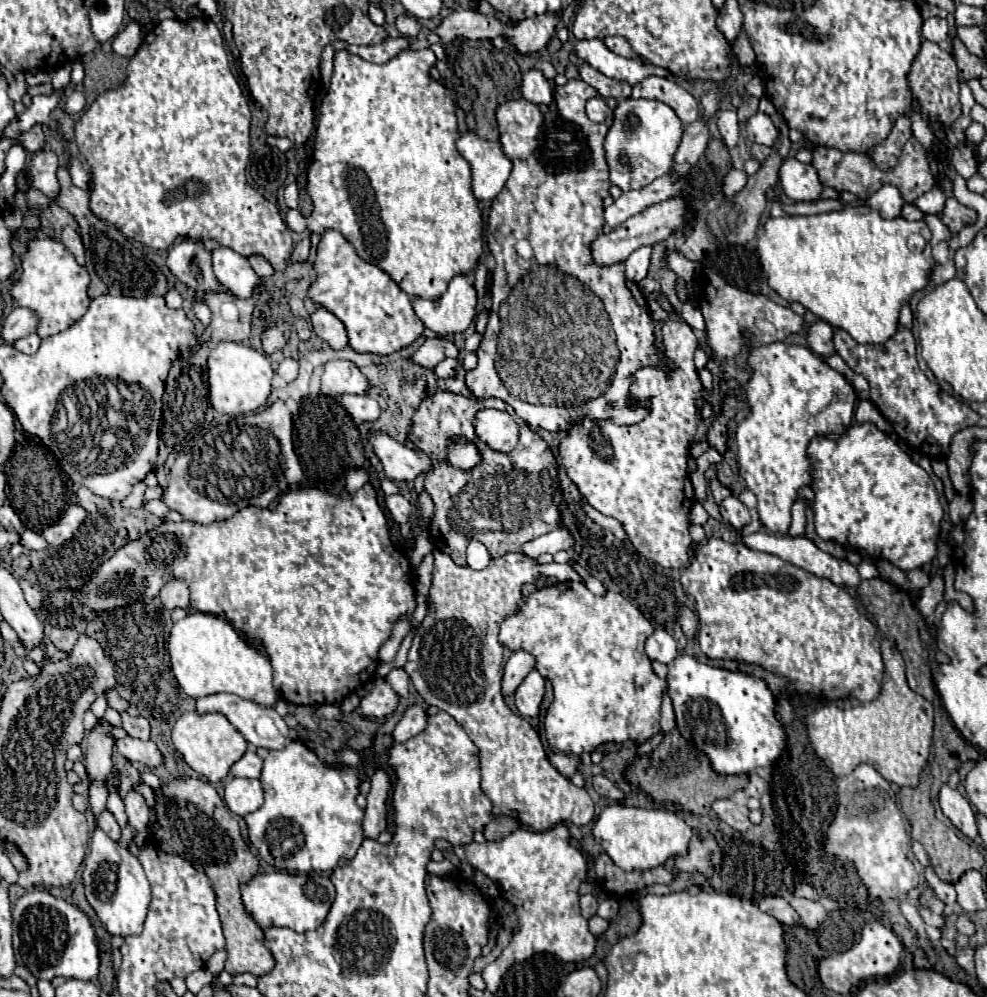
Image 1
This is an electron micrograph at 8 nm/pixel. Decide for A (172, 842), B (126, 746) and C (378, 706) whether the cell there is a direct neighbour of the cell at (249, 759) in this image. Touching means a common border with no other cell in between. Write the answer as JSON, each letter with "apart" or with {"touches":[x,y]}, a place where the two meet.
{"A":"apart","B":"apart","C":"apart"}

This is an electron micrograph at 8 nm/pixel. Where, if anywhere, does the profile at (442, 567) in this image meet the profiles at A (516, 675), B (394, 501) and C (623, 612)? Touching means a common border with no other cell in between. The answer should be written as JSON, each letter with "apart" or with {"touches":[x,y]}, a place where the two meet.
{"A":{"touches":[500,683]},"B":"apart","C":{"touches":[502,621]}}

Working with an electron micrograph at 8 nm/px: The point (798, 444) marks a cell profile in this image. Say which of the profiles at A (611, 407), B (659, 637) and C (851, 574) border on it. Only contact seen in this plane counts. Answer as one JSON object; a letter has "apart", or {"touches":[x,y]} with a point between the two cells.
{"A":"apart","B":"apart","C":{"touches":[774,532]}}

